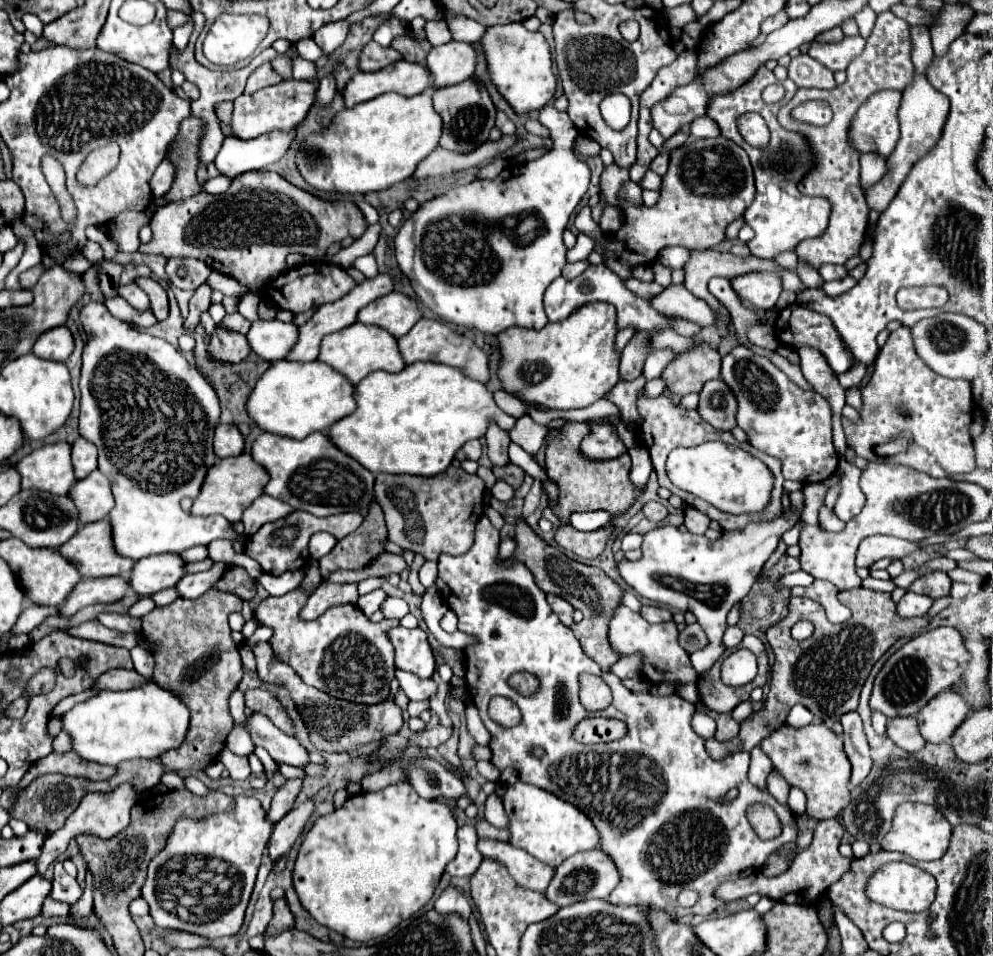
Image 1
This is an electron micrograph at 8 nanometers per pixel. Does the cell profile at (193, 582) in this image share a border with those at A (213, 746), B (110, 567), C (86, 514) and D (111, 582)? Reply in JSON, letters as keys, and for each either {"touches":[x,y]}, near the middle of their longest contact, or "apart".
{"A":{"touches":[194,598]},"B":"apart","C":"apart","D":"apart"}

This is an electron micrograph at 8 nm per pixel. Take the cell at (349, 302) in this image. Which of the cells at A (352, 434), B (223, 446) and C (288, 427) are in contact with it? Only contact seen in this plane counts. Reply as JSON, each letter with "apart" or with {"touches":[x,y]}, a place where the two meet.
{"A":"apart","B":"apart","C":{"touches":[298,362]}}

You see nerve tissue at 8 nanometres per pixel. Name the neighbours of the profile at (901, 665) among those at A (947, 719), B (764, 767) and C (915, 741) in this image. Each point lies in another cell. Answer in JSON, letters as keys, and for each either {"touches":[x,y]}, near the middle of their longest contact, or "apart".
{"A":{"touches":[931,699]},"B":"apart","C":{"touches":[902,716]}}

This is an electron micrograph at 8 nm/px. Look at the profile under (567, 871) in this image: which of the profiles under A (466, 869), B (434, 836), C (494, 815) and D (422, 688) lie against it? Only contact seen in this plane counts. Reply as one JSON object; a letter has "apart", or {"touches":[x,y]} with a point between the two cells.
{"A":"apart","B":"apart","C":"apart","D":"apart"}

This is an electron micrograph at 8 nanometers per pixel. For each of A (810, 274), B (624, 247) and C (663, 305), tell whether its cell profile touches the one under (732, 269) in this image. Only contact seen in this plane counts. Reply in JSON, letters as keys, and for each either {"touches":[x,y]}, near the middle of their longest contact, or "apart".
{"A":{"touches":[800,279]},"B":{"touches":[702,249]},"C":{"touches":[690,291]}}

